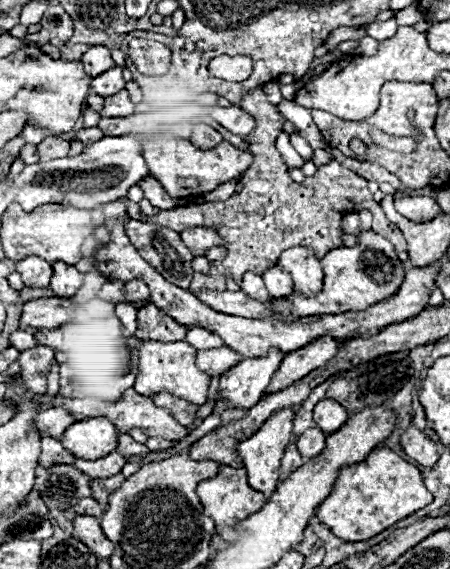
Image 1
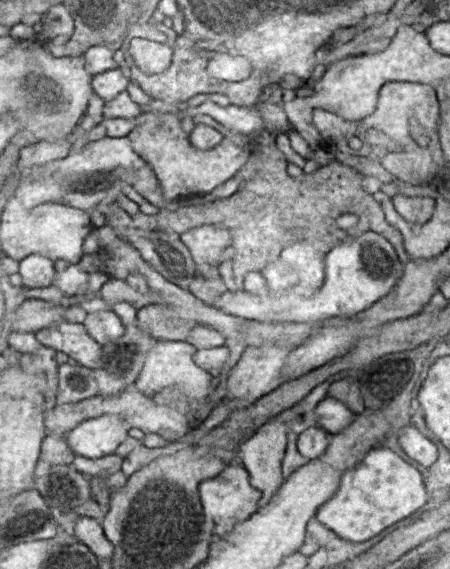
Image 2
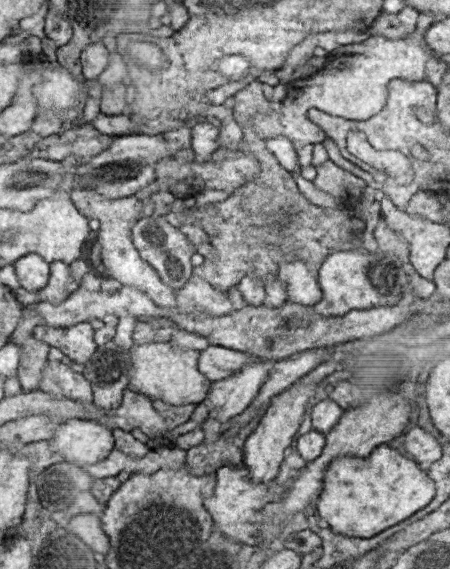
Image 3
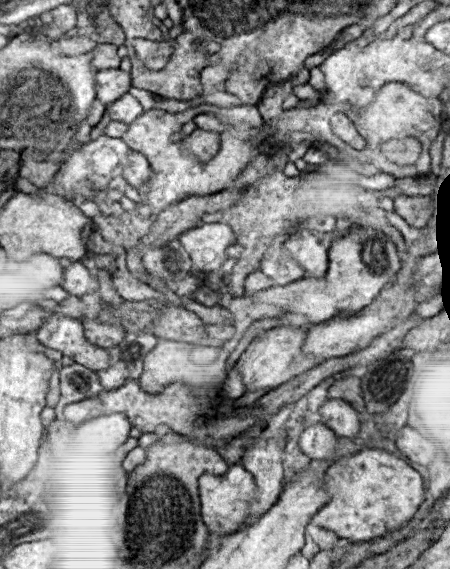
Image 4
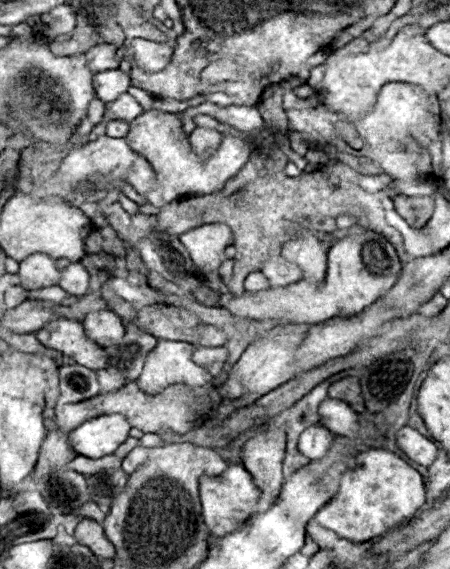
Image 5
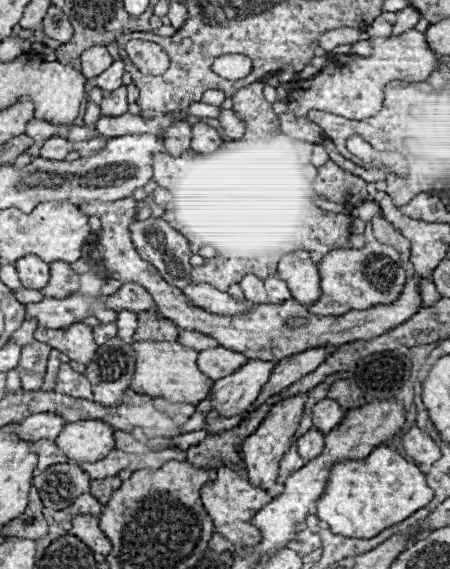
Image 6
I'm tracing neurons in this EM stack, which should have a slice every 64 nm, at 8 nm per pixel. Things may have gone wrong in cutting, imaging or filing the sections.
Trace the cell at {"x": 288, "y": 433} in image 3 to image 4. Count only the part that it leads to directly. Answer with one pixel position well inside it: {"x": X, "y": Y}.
{"x": 265, "y": 459}

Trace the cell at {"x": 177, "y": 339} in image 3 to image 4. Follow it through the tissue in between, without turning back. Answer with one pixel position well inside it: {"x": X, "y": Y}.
{"x": 218, "y": 333}

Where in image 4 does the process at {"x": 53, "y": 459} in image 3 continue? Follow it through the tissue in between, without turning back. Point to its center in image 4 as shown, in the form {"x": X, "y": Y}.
{"x": 62, "y": 436}

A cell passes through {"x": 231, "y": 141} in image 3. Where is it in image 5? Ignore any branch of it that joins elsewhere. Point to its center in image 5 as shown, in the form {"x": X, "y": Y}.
{"x": 248, "y": 120}

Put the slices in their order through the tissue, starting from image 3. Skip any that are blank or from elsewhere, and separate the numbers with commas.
3, 6, 1, 2, 5, 4

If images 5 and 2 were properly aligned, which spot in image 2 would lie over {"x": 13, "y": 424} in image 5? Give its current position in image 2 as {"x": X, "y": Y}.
{"x": 13, "y": 424}

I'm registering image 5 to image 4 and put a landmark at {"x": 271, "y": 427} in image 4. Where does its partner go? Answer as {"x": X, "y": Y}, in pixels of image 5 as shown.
{"x": 271, "y": 427}

